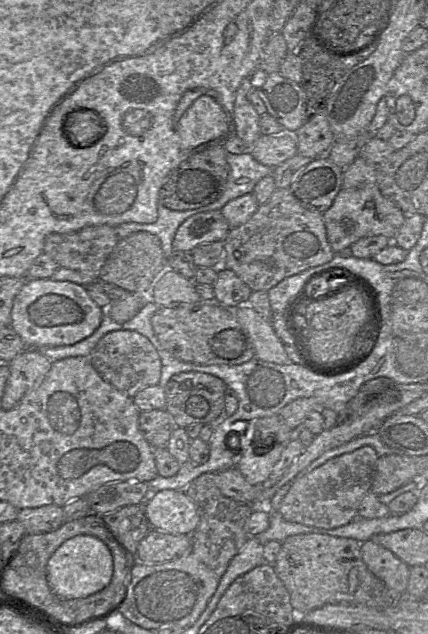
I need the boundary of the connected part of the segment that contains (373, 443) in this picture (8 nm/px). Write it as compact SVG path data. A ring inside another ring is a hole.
M376 432L367 433L360 437L357 437L350 442L343 444L337 448L321 454L317 459L312 461L306 468L300 471L296 477L301 477L320 465L324 464L329 459L340 456L345 453L352 452L363 446L371 446L377 453L378 456L389 455L389 454L404 454L402 451L386 446L379 438Z

